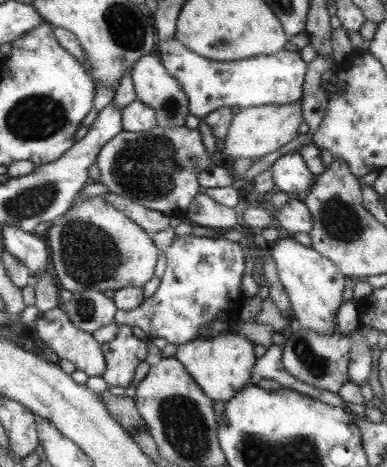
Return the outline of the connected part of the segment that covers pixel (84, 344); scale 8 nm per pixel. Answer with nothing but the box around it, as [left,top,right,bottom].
[33,307,106,377]

